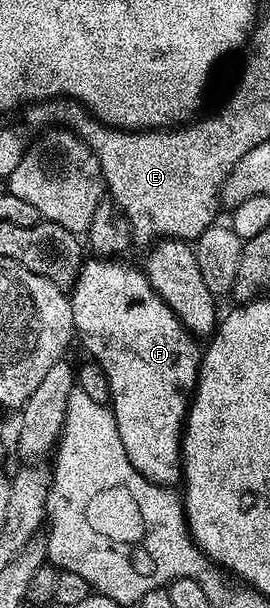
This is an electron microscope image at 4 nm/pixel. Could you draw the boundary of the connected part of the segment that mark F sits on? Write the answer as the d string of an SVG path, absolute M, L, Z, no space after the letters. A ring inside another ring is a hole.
M90 258L85 261L78 275L78 281L74 283L74 287L69 289L68 295L70 305L72 306L72 322L74 323L74 331L77 339L82 339L82 344L86 347L86 352L93 363L98 364L104 370L104 374L108 378L108 386L110 387L110 404L114 409L114 417L116 418L116 426L120 430L120 442L124 442L124 450L128 454L128 462L132 462L132 466L136 466L136 470L144 477L148 478L154 484L163 486L174 486L181 481L182 478L182 429L186 427L186 414L190 410L190 402L194 395L194 387L198 384L198 368L202 365L203 349L200 347L199 341L194 333L189 332L180 322L180 318L176 318L176 314L172 314L172 310L160 298L160 294L156 294L156 290L152 290L149 280L146 279L145 271L133 268L130 264L121 264L118 258Z

